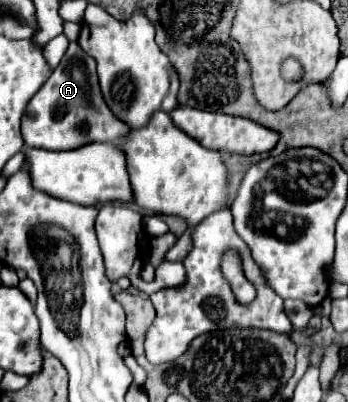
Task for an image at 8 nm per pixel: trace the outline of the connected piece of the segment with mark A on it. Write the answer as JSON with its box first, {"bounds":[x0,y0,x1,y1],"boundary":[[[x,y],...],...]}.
{"bounds":[21,43,131,151],"boundary":[[[69,43],[69,49],[63,55],[59,67],[29,101],[21,131],[27,147],[63,151],[95,141],[113,143],[125,137],[131,129],[121,119],[115,119],[115,115],[103,101],[95,71],[95,59],[83,53],[79,43]]]}

